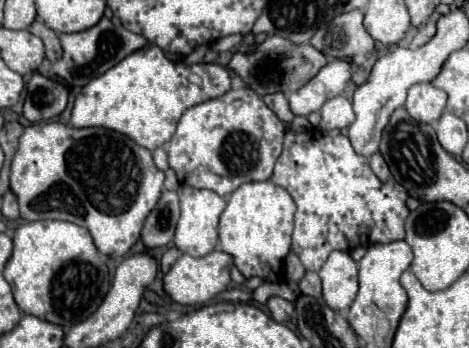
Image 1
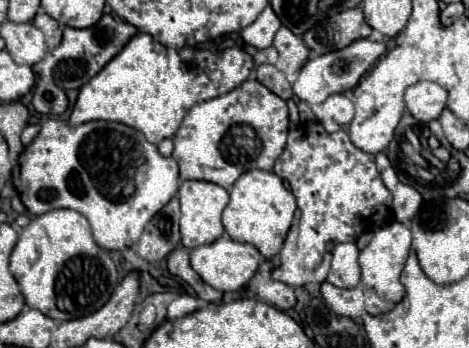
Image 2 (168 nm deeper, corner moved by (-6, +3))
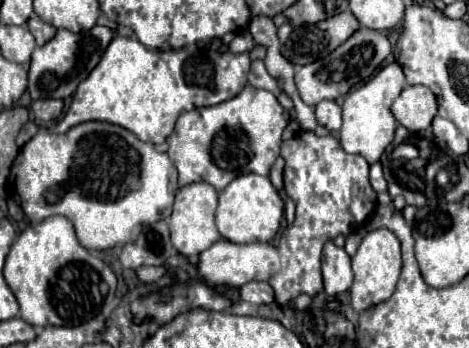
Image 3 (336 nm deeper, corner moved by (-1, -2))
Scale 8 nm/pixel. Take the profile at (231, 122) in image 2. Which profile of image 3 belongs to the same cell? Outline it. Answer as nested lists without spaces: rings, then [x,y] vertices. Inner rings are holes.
[[[247,85],[229,101],[183,113],[177,119],[175,131],[167,139],[167,155],[179,171],[179,187],[207,181],[221,191],[237,175],[269,175],[271,165],[279,155],[282,134],[289,120],[289,112],[279,105],[271,91],[253,85]]]

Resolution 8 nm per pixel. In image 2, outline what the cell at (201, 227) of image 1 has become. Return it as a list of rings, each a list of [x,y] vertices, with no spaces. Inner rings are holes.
[[[186,180],[180,184],[178,198],[180,198],[180,208],[182,208],[180,234],[182,234],[182,246],[186,250],[192,250],[202,244],[210,244],[224,234],[220,214],[226,208],[230,196],[222,186],[212,184],[212,182],[202,182],[202,180]]]

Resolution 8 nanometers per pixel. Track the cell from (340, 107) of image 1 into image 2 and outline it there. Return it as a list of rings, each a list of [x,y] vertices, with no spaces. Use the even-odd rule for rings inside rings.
[[[332,94],[332,96],[328,96],[324,100],[324,104],[322,104],[322,110],[324,110],[326,116],[334,118],[340,126],[350,124],[352,118],[354,118],[354,104],[344,94]]]

